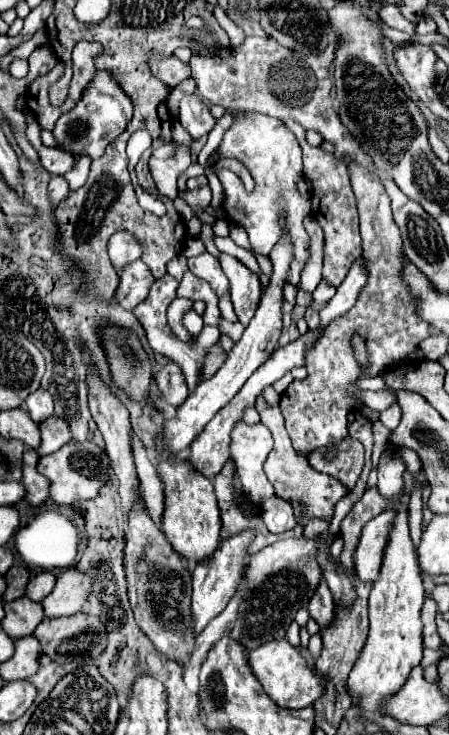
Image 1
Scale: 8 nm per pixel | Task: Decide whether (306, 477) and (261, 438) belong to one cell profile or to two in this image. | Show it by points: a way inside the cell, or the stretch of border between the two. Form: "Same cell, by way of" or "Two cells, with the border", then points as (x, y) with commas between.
Two cells, with the border (260, 421), (271, 431), (274, 440), (273, 450), (269, 452), (269, 456), (267, 456), (264, 464), (264, 471), (271, 486), (274, 488), (274, 495)

